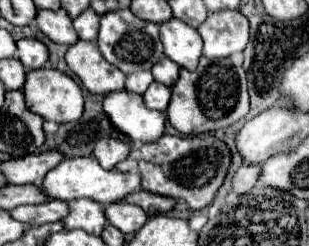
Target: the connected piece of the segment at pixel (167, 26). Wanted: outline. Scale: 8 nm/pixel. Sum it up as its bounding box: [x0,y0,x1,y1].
[160,18,202,70]

